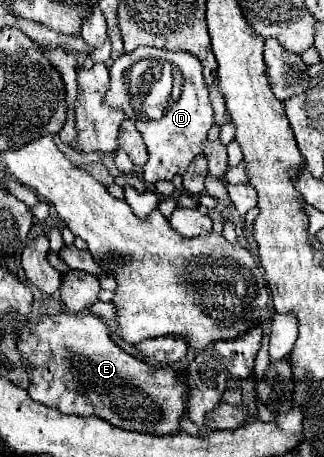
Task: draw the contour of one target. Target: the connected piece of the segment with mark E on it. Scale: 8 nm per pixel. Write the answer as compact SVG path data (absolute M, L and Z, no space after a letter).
M91 312L81 314L57 314L43 316L39 320L27 322L23 328L17 348L23 352L27 364L31 386L29 396L49 408L57 408L63 414L93 414L105 422L131 432L143 432L153 436L169 436L183 432L181 420L185 416L189 388L185 388L185 374L179 374L173 368L151 366L131 354L127 354L109 334L109 326Z

